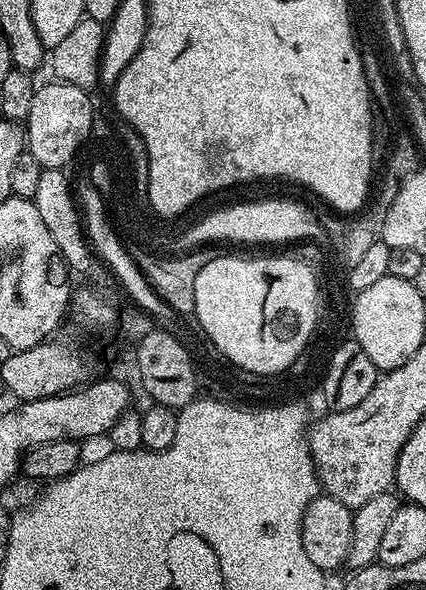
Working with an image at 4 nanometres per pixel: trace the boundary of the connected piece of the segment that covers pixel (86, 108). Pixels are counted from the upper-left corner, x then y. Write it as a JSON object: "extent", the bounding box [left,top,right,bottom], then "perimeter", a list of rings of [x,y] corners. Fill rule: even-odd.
{"extent":[27,82,93,169],"perimeter":[[[60,82],[40,85],[35,98],[31,98],[31,114],[27,121],[27,152],[34,156],[42,168],[64,169],[65,164],[73,160],[73,155],[81,148],[81,143],[89,136],[93,128],[93,104],[89,101],[90,93],[79,86],[71,86]]]}

